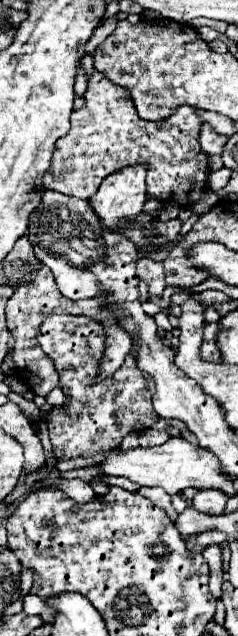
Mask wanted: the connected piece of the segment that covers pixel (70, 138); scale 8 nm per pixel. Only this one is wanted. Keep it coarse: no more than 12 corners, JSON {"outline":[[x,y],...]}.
{"outline":[[99,70],[43,186],[91,198],[147,164],[147,194],[193,206],[207,154],[191,106],[139,118]]}

